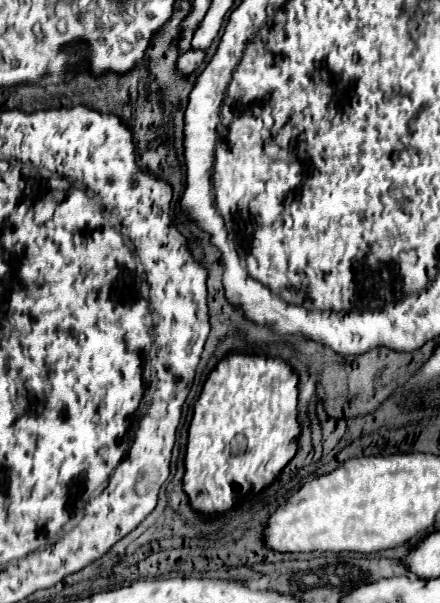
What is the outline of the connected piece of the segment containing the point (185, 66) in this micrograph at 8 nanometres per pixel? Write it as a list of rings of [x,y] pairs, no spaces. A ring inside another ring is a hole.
[[[190,48],[190,50],[186,50],[180,56],[178,68],[180,68],[182,74],[190,74],[190,72],[194,72],[204,62],[204,58],[206,58],[206,50],[194,50],[194,48]]]

